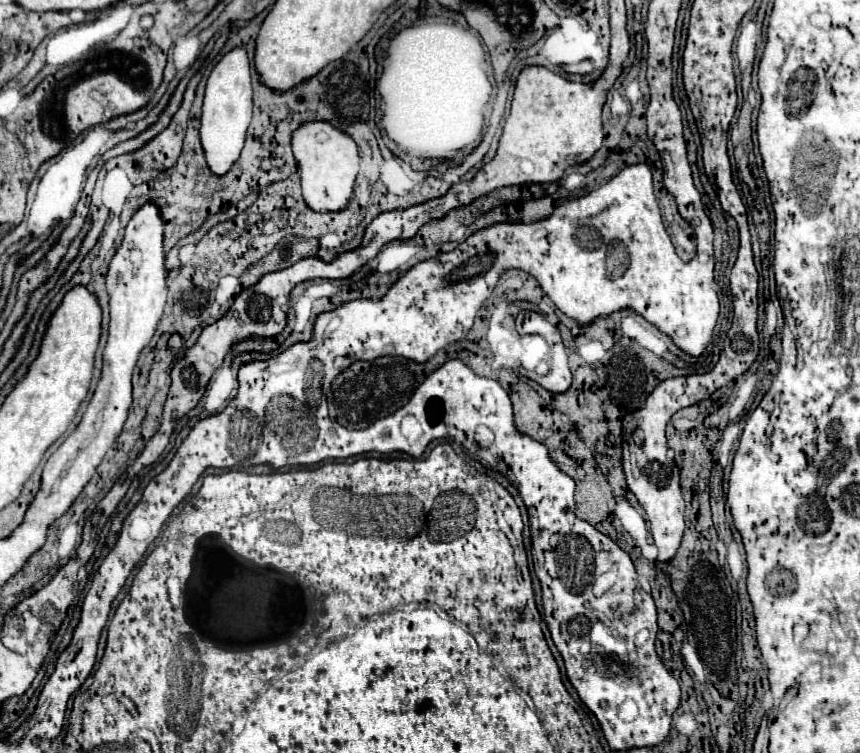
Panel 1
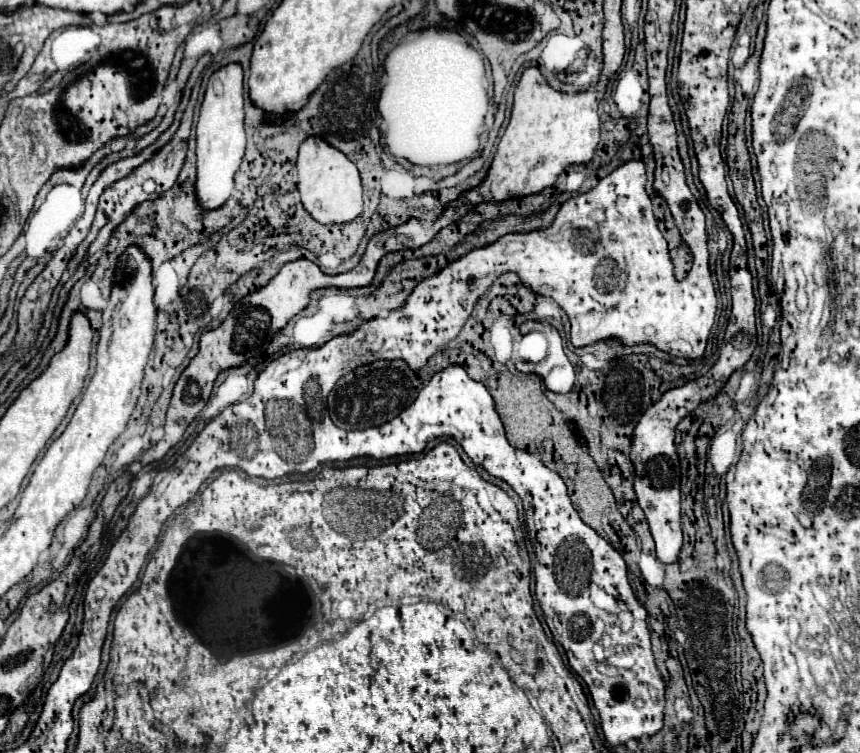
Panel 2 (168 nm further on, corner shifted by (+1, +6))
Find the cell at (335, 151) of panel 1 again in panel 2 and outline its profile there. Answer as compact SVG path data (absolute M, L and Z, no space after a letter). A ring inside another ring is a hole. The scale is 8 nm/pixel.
M308 137L298 155L298 191L302 197L304 209L318 223L350 223L362 213L362 185L356 165L336 147L328 147L320 137Z

